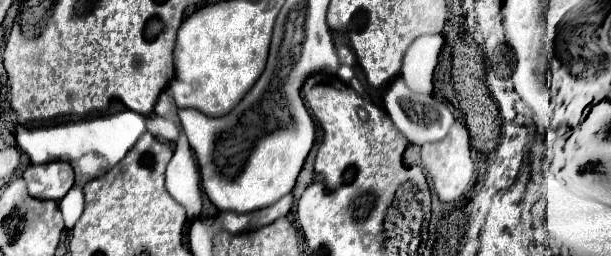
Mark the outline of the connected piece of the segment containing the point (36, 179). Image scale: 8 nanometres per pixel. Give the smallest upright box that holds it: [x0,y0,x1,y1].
[22,162,74,200]

